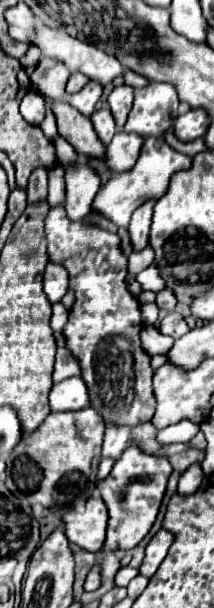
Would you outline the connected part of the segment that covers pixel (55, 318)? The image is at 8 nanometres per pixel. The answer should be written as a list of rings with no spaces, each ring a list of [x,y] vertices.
[[[56,303],[52,309],[54,309],[54,313],[52,313],[52,319],[50,319],[50,325],[56,333],[60,333],[64,329],[66,321],[68,321],[68,311],[64,309],[62,303]]]

